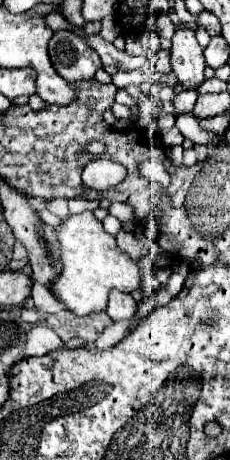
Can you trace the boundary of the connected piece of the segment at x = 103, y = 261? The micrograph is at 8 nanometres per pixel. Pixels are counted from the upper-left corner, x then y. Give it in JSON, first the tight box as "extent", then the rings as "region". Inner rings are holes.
{"extent":[52,212,142,316],"region":[[[92,212],[70,214],[56,228],[56,238],[60,246],[60,264],[62,270],[52,282],[52,294],[76,316],[86,316],[98,310],[104,310],[108,304],[108,292],[120,288],[122,292],[132,292],[142,284],[142,272],[128,254],[116,248],[114,236],[104,232],[102,224],[94,218]]]}

